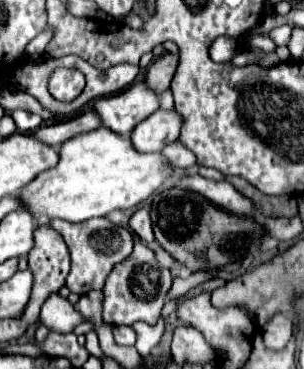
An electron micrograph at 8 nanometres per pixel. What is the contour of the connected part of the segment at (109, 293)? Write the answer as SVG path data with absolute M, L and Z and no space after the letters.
M141 241L135 243L133 253L115 269L109 273L103 293L103 321L105 323L115 323L115 325L129 325L135 321L145 321L149 325L155 325L161 315L161 307L165 303L167 291L171 289L173 277L167 267L163 267L157 259L155 253L143 245Z

